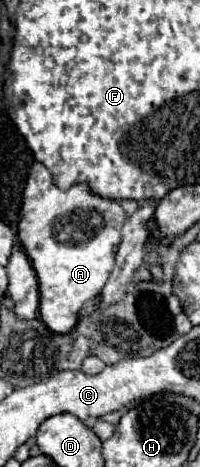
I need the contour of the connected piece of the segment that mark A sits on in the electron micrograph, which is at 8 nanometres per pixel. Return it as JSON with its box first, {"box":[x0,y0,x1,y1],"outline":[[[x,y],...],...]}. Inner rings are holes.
{"box":[18,163,126,333],"outline":[[[32,163],[24,197],[22,197],[22,217],[18,221],[18,239],[32,261],[32,267],[40,285],[40,319],[54,333],[68,333],[78,323],[78,313],[84,303],[92,301],[108,281],[108,275],[114,267],[116,247],[120,245],[120,229],[126,221],[126,215],[118,201],[104,199],[96,195],[88,183],[76,183],[70,189],[62,191],[54,185],[52,173],[42,163]]]}

